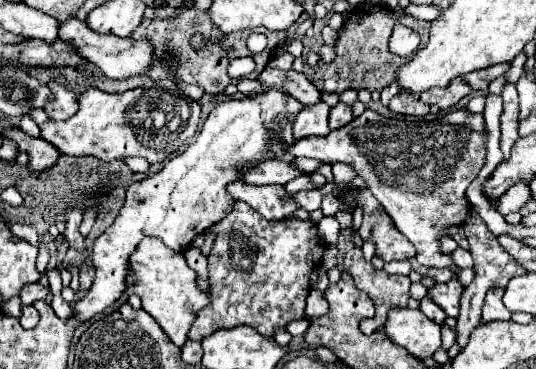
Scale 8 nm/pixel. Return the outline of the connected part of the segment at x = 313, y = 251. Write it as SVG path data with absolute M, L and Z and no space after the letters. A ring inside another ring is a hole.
M235 200L235 208L231 208L215 228L209 228L209 232L215 234L209 256L211 302L207 308L197 312L187 334L189 340L201 340L219 328L241 324L273 338L277 328L285 328L289 322L305 316L305 298L311 288L309 276L315 266L321 264L321 256L325 252L325 246L315 234L313 222L295 218L287 222L265 220L249 204Z

